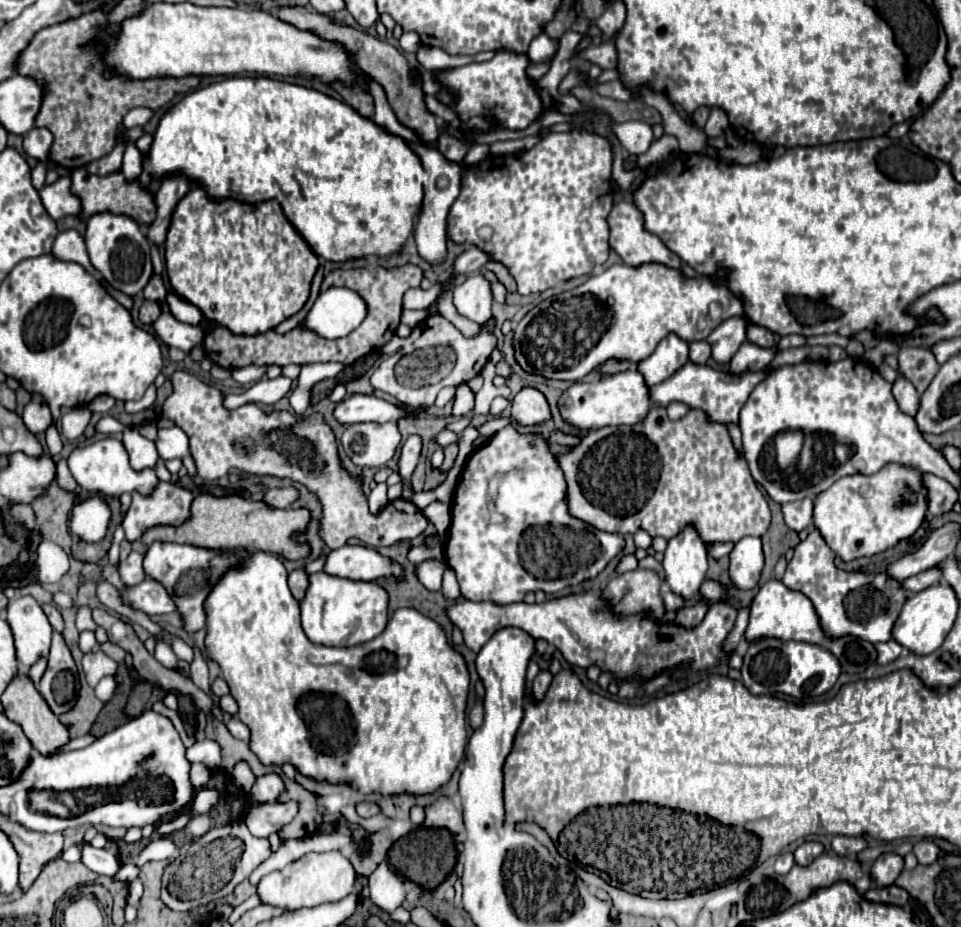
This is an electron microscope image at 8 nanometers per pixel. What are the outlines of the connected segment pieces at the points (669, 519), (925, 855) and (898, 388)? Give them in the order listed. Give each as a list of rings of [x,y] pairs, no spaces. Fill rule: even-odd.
[[[652,406],[650,414],[640,424],[588,430],[580,446],[570,452],[556,454],[556,458],[566,476],[570,514],[604,532],[634,534],[642,528],[650,536],[670,540],[686,524],[696,522],[706,544],[726,544],[738,542],[744,536],[762,536],[770,524],[768,502],[750,476],[746,460],[738,458],[726,426],[708,422],[700,410],[690,410],[684,418],[672,422],[664,406]],[[654,468],[660,470],[656,482]]]
[[[922,840],[922,842],[916,842],[914,844],[914,854],[918,858],[920,864],[932,864],[936,858],[938,858],[938,846],[934,842],[928,842],[928,840]]]
[[[898,374],[896,382],[892,384],[892,394],[894,394],[894,398],[896,398],[896,402],[898,402],[898,406],[900,406],[902,412],[906,412],[910,416],[916,414],[920,394],[914,390],[914,384],[908,378],[904,378],[902,374]]]

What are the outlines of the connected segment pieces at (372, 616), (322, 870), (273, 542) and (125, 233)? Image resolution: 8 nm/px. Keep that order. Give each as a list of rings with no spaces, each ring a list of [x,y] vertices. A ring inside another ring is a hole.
[[[326,572],[310,574],[310,588],[300,602],[302,628],[314,644],[350,648],[382,634],[388,622],[388,592],[378,582],[346,580]]]
[[[338,850],[332,852],[310,852],[302,856],[300,860],[288,864],[284,870],[276,870],[266,874],[258,882],[258,894],[262,902],[272,906],[282,906],[286,910],[298,910],[304,906],[318,906],[324,902],[338,902],[354,892],[356,882],[356,870],[352,862],[342,856]]]
[[[200,493],[194,498],[190,508],[190,522],[182,526],[152,526],[142,534],[142,544],[152,544],[156,540],[162,542],[178,542],[178,544],[194,544],[204,548],[246,548],[246,550],[262,550],[280,554],[288,560],[298,560],[308,554],[308,548],[296,546],[290,536],[294,532],[304,530],[310,514],[308,510],[276,510],[266,506],[262,501],[253,501],[239,494],[216,497],[208,493]]]
[[[110,212],[94,214],[88,218],[84,238],[92,266],[104,276],[104,280],[112,288],[128,296],[136,296],[138,292],[144,290],[144,286],[152,276],[152,262],[150,262],[150,242],[142,234],[138,222],[134,222],[126,214],[110,214]]]

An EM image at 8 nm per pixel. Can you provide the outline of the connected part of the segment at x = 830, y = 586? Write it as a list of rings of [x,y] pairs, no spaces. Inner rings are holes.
[[[812,528],[806,540],[802,540],[794,548],[794,556],[790,558],[786,566],[786,574],[782,582],[788,588],[806,594],[812,600],[818,612],[820,624],[828,636],[836,638],[836,636],[850,634],[850,636],[868,640],[872,644],[890,640],[894,622],[898,620],[898,614],[904,602],[908,600],[902,582],[898,582],[896,578],[890,578],[886,570],[876,574],[866,574],[860,570],[852,570],[852,572],[840,570],[834,564],[834,558],[836,554],[830,550],[820,530]]]

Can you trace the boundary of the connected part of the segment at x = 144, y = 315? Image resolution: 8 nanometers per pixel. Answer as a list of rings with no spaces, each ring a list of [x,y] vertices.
[[[144,300],[142,308],[140,308],[140,320],[142,320],[144,324],[152,324],[152,322],[158,320],[160,312],[162,312],[162,310],[160,310],[160,304],[158,304],[158,302]]]

